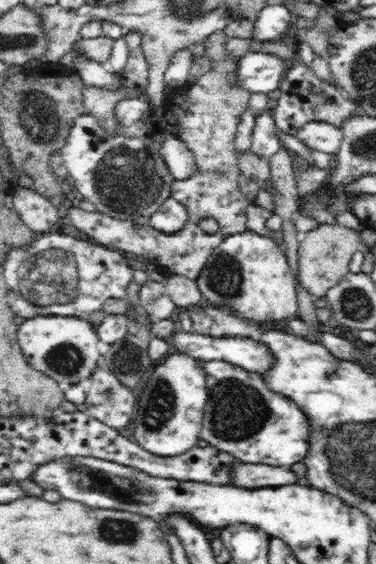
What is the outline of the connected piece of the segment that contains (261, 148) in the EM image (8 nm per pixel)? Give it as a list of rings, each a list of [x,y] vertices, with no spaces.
[[[262,110],[255,117],[251,150],[256,152],[260,158],[269,159],[274,152],[284,149],[277,135],[277,129],[275,116],[270,114],[269,110]]]

